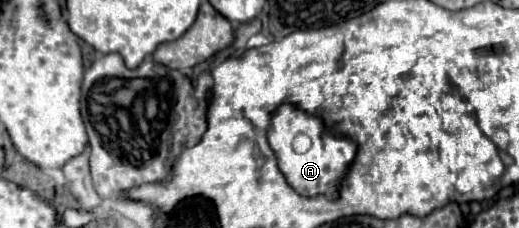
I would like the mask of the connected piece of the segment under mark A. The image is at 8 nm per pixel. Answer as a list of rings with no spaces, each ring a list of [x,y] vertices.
[[[281,105],[275,111],[267,137],[271,149],[279,159],[281,173],[297,193],[307,197],[321,193],[337,197],[339,181],[355,157],[355,143],[351,139],[333,137],[329,131],[325,131],[321,119],[297,109],[295,105]]]

